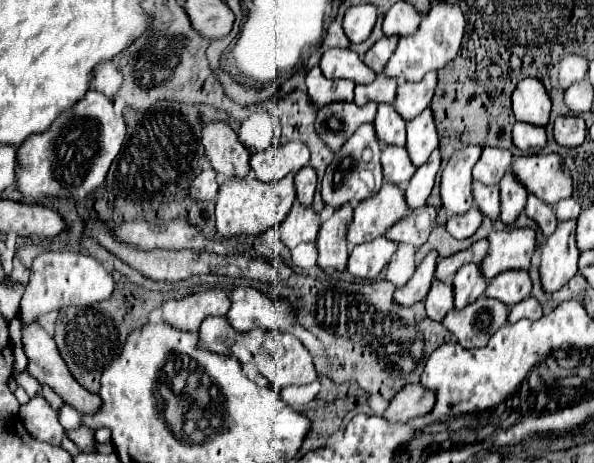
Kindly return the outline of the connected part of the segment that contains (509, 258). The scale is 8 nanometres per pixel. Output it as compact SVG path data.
M505 227L503 231L491 231L489 251L481 263L481 271L487 281L509 269L529 269L531 257L537 247L535 229L531 227Z

